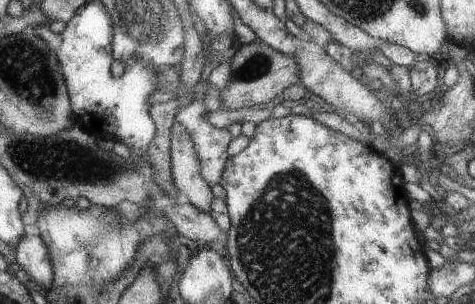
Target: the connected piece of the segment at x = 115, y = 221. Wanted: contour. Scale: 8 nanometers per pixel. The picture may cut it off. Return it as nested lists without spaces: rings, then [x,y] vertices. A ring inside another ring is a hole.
[[[61,203],[54,206],[41,206],[35,221],[43,242],[50,255],[52,283],[79,285],[89,282],[93,275],[116,275],[131,262],[134,251],[141,239],[150,235],[176,235],[174,225],[165,217],[144,214],[134,223],[129,224],[120,218],[112,208],[90,205],[88,209],[64,207]],[[68,247],[68,249],[66,249]],[[78,249],[78,251],[76,251]],[[72,251],[72,253],[66,253]]]

